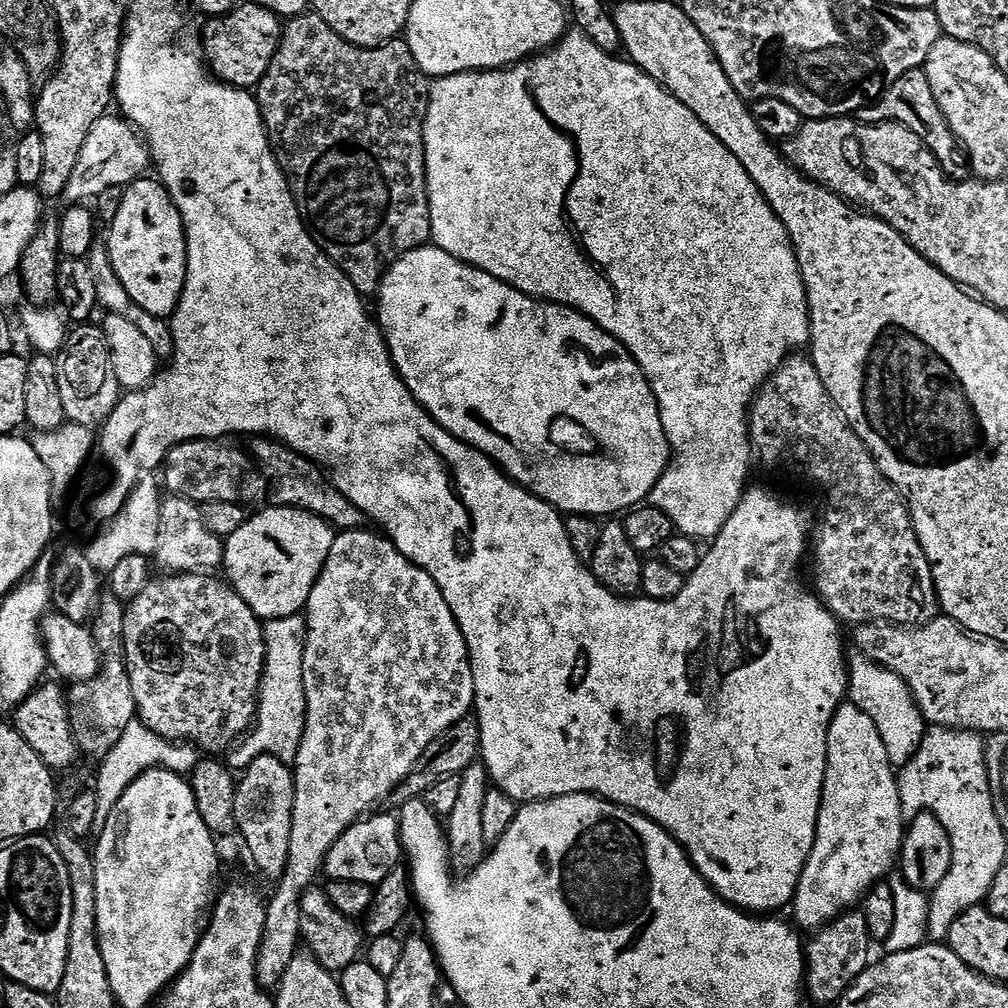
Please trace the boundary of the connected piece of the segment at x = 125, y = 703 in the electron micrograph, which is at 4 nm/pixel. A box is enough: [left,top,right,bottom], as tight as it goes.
[68,598,137,762]

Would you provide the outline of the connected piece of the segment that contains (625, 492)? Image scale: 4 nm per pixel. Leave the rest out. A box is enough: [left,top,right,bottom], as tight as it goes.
[374,246,670,518]

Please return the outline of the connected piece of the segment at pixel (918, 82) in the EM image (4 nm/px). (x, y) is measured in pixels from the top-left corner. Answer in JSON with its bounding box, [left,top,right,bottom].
[858,68,972,184]

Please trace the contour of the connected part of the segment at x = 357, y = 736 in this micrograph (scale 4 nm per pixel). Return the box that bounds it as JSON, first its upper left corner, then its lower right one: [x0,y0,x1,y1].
[256,530,476,990]

